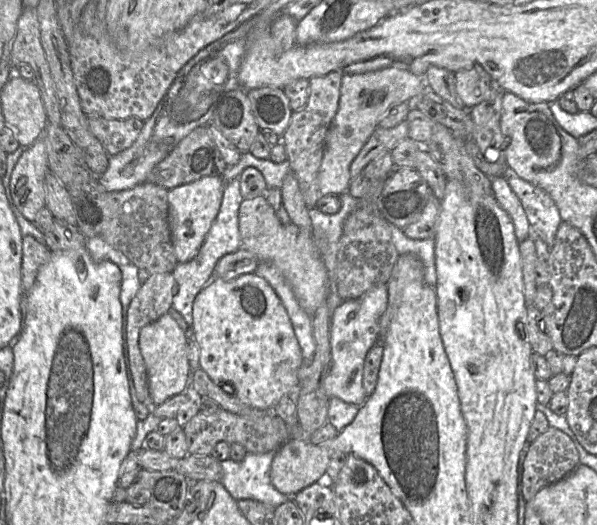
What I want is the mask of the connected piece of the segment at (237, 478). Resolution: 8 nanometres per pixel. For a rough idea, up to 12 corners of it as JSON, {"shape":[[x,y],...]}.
{"shape":[[277,450],[221,461],[221,484],[236,501],[277,507],[294,495],[271,483]]}

